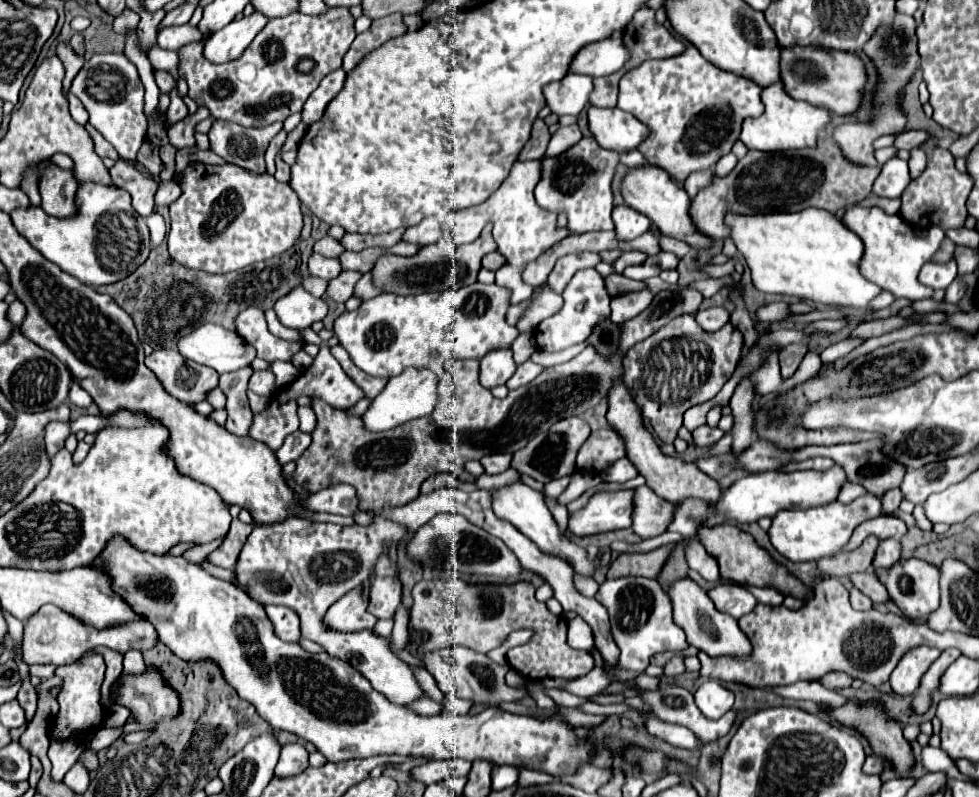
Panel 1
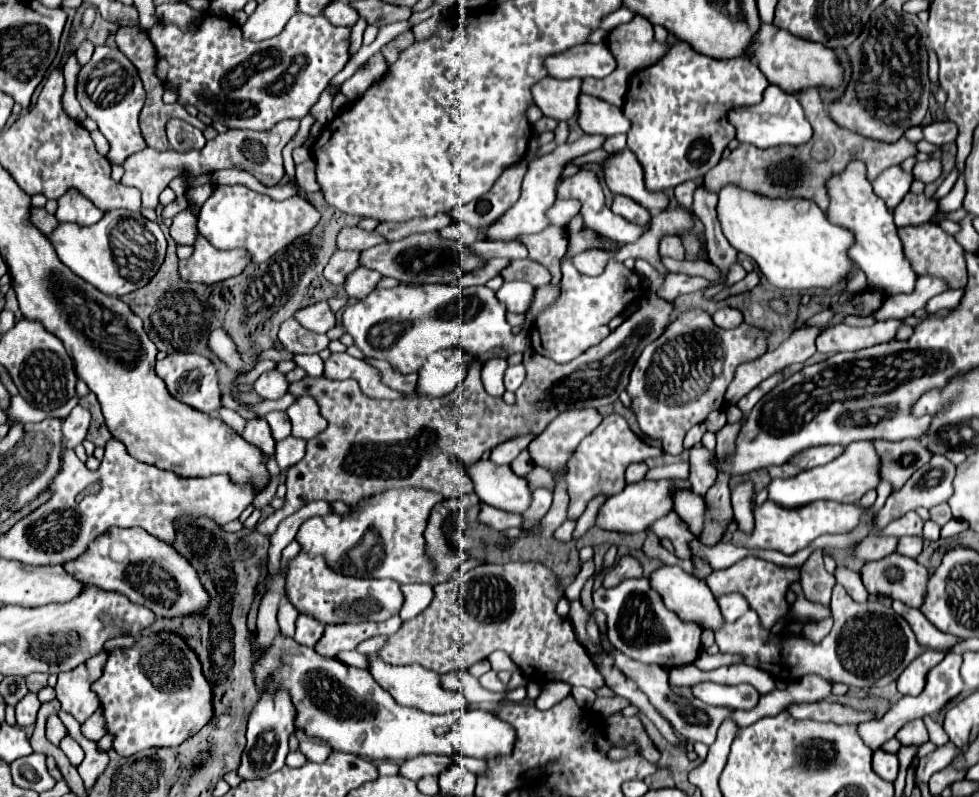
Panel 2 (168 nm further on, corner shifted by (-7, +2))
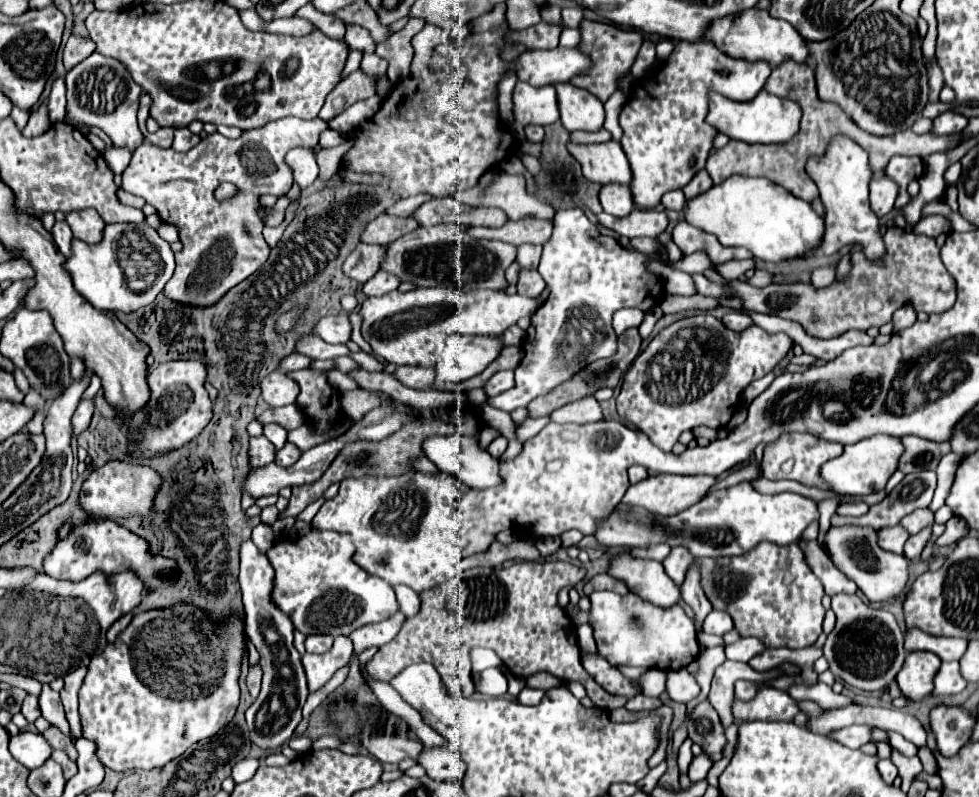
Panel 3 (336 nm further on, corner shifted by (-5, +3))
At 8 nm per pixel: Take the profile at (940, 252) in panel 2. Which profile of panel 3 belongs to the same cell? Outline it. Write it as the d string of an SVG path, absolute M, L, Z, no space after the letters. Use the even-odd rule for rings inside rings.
M900 227L886 229L886 267L876 267L862 257L862 253L852 253L852 273L844 283L834 281L826 289L814 289L808 283L778 285L770 283L762 289L748 285L742 279L724 279L718 271L706 269L704 277L728 289L728 299L742 299L742 307L756 313L778 315L792 321L798 321L806 333L820 339L840 337L850 329L870 329L882 327L892 319L892 313L902 301L912 301L916 311L940 313L954 305L956 301L956 281L944 267L940 259L940 247L934 237L908 233Z

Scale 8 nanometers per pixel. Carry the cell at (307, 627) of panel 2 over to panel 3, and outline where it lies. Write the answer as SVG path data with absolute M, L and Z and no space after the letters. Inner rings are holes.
M308 635L304 645L306 645L308 653L324 653L326 649L330 649L332 639L334 637L330 637L330 635Z

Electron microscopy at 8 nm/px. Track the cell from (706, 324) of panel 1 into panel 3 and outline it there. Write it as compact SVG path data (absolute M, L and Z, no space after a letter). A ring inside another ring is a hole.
M730 311L728 315L722 317L722 323L732 329L732 331L740 331L740 329L746 329L752 325L752 319L748 313L742 313L742 311Z

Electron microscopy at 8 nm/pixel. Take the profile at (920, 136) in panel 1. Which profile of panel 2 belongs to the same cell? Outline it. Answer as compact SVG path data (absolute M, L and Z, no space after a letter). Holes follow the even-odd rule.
M950 120L944 122L932 122L928 126L924 126L924 140L936 144L936 146L944 146L948 142L952 142L958 136L956 124Z

